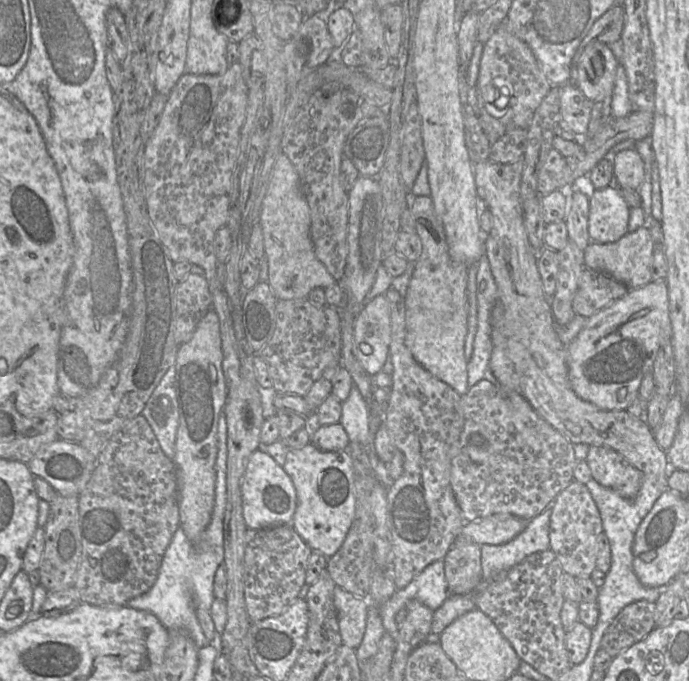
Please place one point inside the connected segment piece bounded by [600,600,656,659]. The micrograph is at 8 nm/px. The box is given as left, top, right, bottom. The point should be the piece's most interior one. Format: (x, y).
(634, 622)

